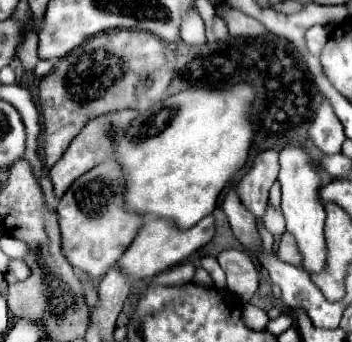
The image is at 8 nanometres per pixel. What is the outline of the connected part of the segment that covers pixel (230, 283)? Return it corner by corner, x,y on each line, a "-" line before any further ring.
230,249
218,255
218,263
226,273
226,289
246,305
258,291
258,269
250,255

